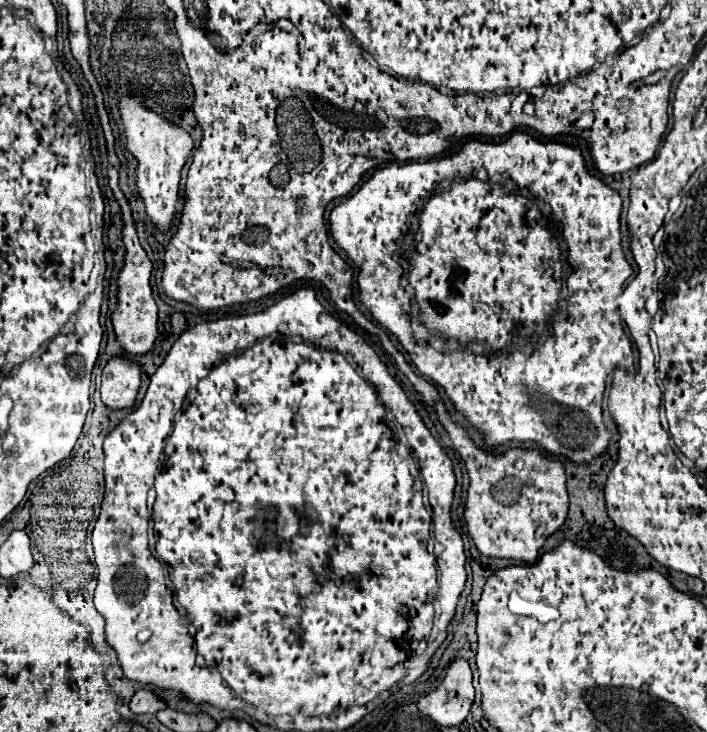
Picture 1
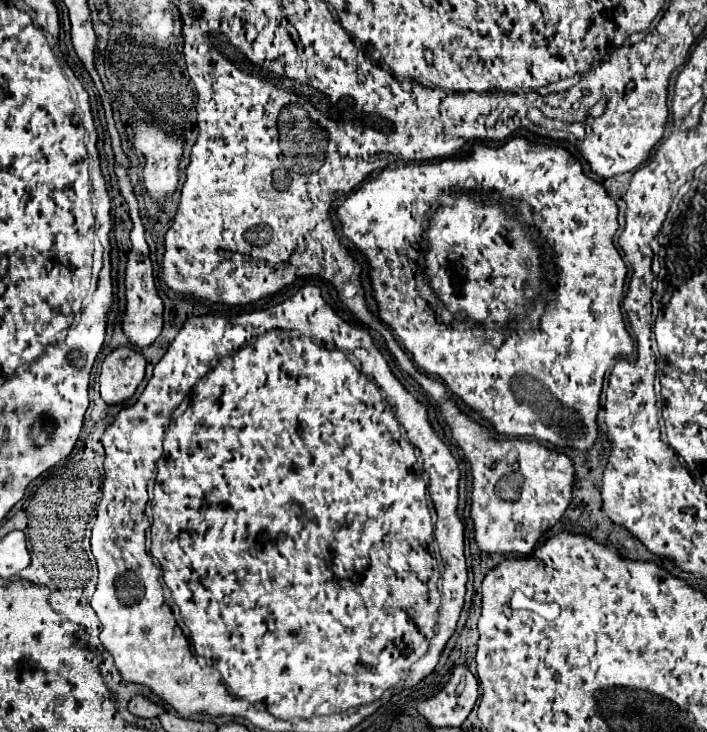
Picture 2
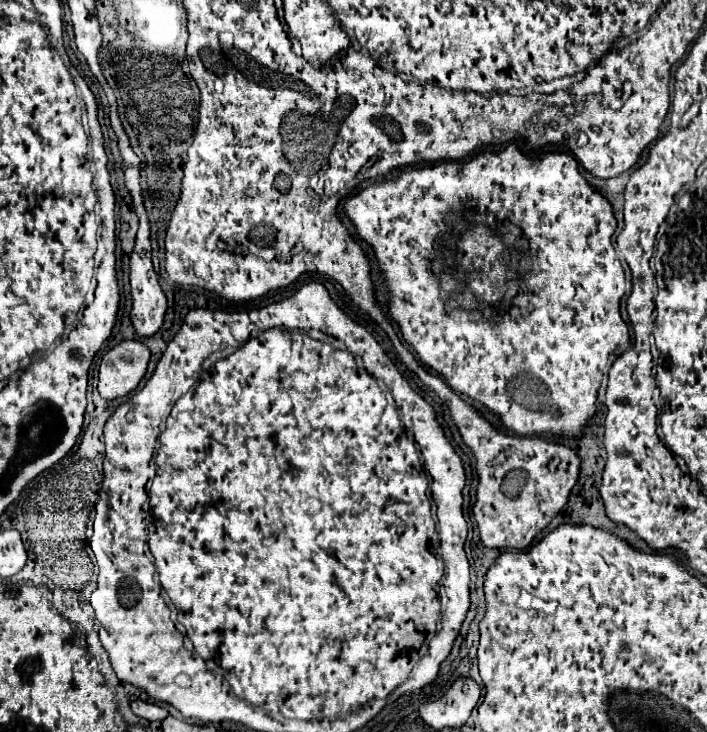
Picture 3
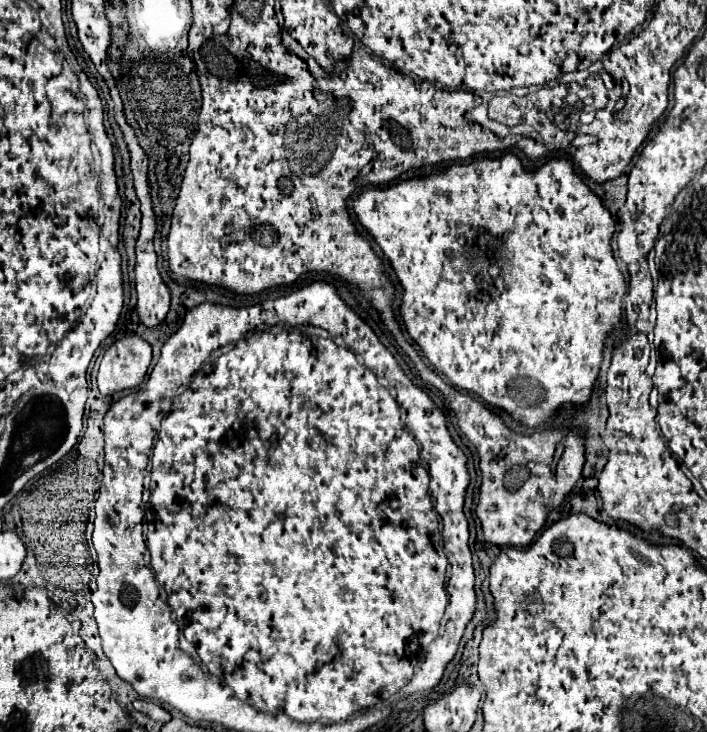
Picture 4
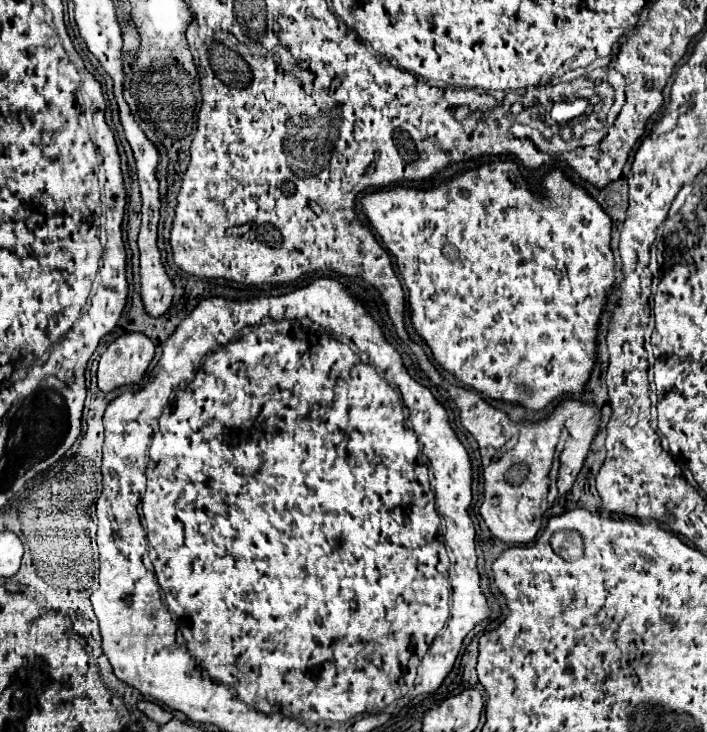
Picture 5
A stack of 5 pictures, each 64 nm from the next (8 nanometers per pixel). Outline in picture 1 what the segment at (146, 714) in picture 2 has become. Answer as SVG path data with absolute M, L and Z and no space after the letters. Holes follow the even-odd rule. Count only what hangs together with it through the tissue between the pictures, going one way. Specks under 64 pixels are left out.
M138 690L130 700L130 710L134 714L156 714L166 708L166 702L154 696L150 690Z

